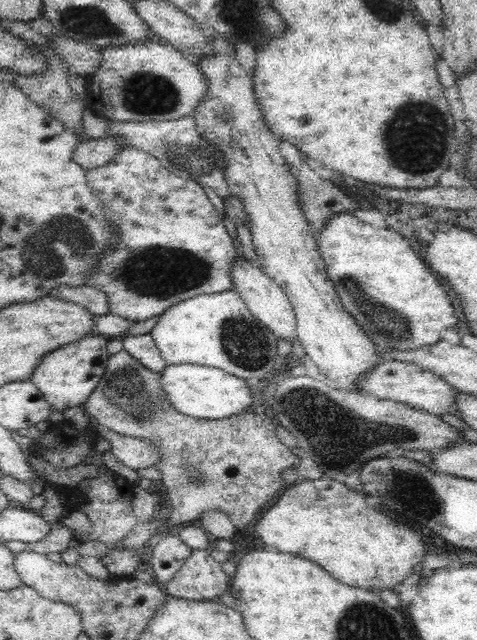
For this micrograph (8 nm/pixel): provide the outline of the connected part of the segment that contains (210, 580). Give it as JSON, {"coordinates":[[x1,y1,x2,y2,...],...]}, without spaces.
{"coordinates":[[192,550,183,566,177,570,171,580,164,584,164,589,169,597,184,599,196,602,208,602,218,600,223,592,228,588,227,573,222,568,222,564,212,557,210,550]]}

